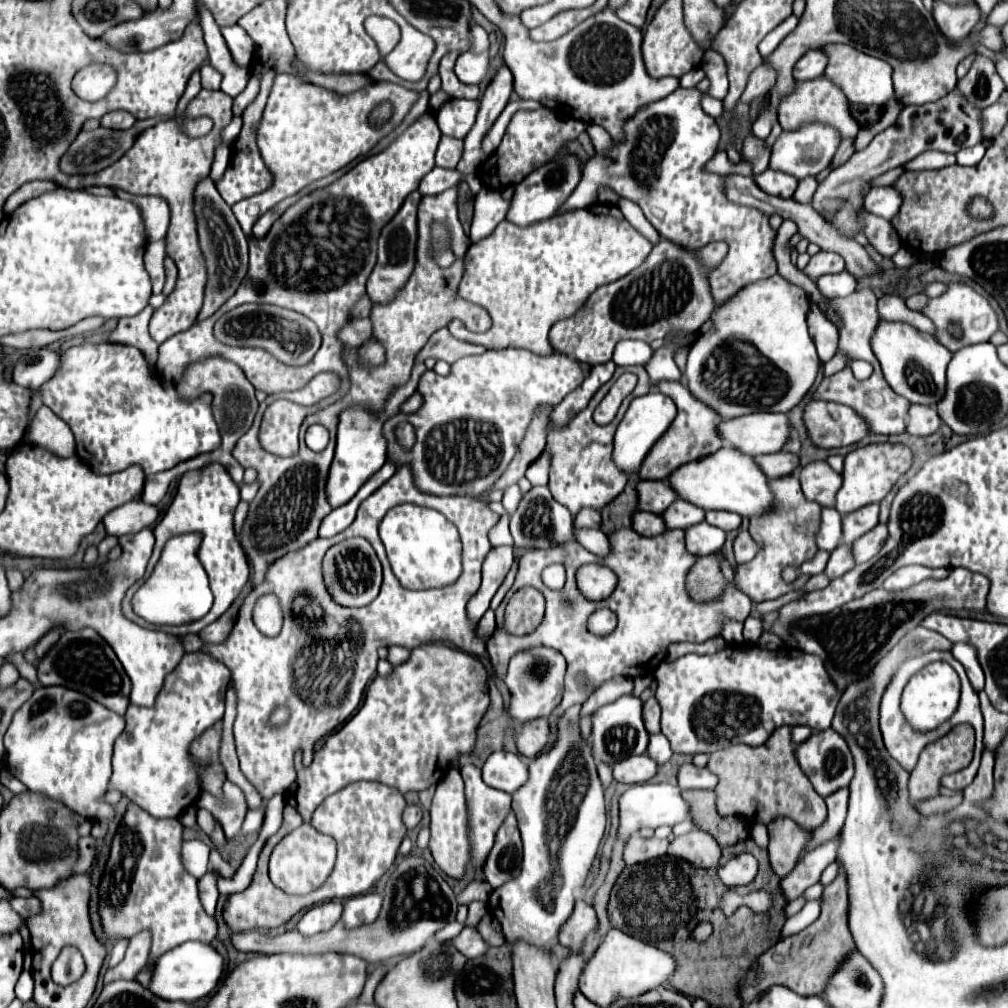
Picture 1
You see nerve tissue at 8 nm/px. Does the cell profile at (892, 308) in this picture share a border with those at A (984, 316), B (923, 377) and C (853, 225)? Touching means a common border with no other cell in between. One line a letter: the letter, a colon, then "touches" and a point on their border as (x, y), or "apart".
A: touches (928, 319)
B: touches (907, 324)
C: apart

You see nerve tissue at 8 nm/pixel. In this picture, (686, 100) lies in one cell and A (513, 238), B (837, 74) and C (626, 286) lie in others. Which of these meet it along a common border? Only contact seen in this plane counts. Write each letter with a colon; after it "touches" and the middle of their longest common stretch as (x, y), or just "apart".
A: touches (576, 209)
B: apart
C: touches (710, 266)

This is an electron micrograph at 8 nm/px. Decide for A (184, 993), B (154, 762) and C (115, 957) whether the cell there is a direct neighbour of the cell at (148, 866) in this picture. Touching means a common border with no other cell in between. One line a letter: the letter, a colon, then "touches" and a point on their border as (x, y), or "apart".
A: touches (175, 947)
B: touches (151, 814)
C: touches (120, 939)

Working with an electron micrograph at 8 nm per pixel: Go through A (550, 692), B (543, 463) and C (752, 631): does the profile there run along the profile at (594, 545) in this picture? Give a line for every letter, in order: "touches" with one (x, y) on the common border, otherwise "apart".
A: apart
B: apart
C: apart

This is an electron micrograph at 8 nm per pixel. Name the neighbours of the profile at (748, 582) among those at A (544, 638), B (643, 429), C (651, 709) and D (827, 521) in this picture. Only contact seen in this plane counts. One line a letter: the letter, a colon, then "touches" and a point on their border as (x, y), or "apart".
A: touches (741, 589)
B: apart
C: apart
D: touches (814, 529)

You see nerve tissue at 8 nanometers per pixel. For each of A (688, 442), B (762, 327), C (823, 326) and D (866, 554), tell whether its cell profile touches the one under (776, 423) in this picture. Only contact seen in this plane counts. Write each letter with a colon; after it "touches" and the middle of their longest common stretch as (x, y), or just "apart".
A: touches (720, 434)
B: touches (754, 412)
C: apart
D: apart

